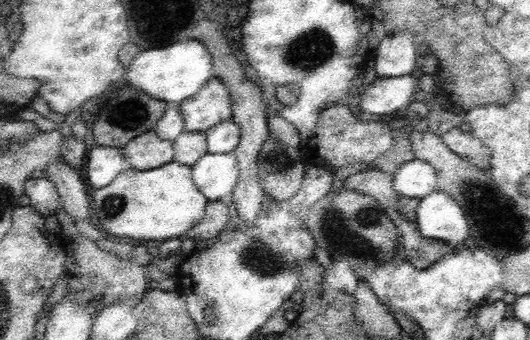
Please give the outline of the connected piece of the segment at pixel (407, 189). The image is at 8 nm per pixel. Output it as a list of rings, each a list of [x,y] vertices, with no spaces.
[[[414,157],[393,174],[394,190],[408,198],[424,198],[436,188],[436,170],[425,160]]]

